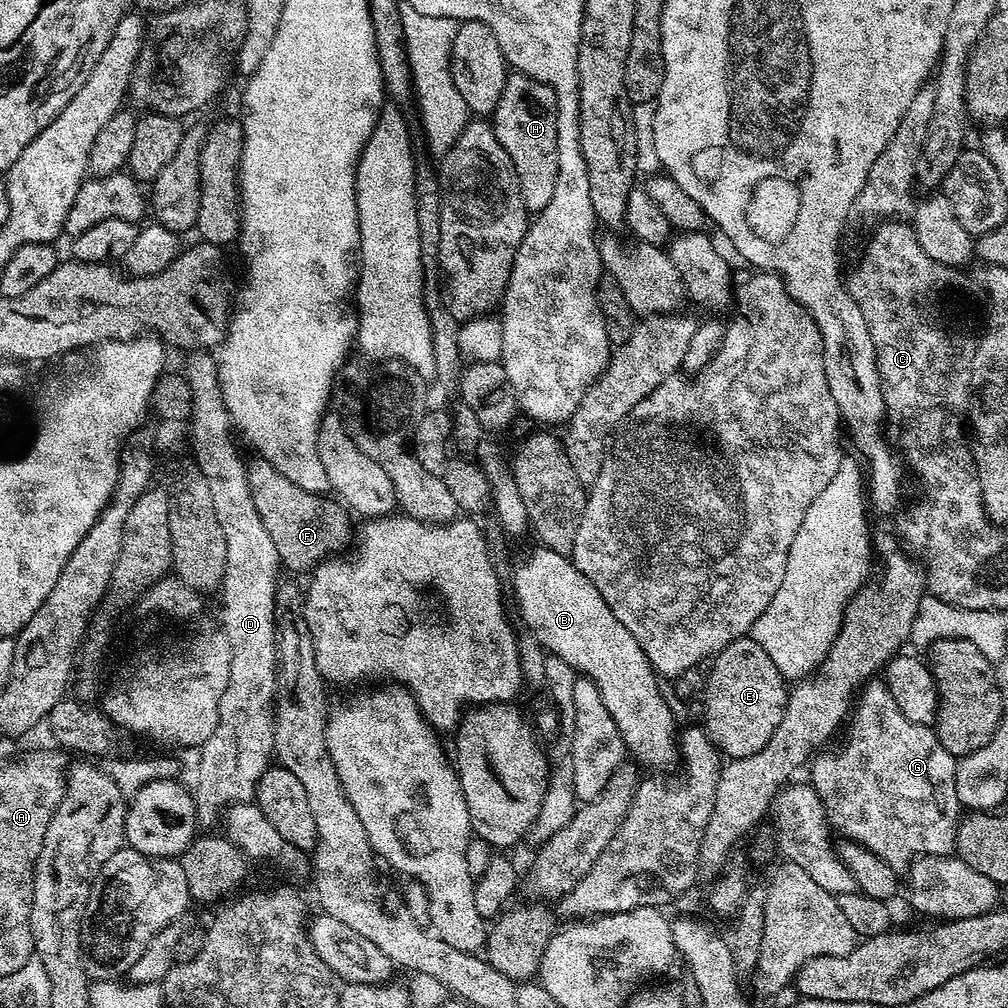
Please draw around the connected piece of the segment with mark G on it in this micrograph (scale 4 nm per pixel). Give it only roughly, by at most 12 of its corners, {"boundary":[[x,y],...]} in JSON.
{"boundary":[[884,683],[810,783],[897,870],[951,857],[957,757]]}

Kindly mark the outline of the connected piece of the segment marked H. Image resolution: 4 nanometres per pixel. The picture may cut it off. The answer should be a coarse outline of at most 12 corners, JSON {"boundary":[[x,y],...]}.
{"boundary":[[507,77],[490,116],[529,213],[558,178],[554,90]]}

